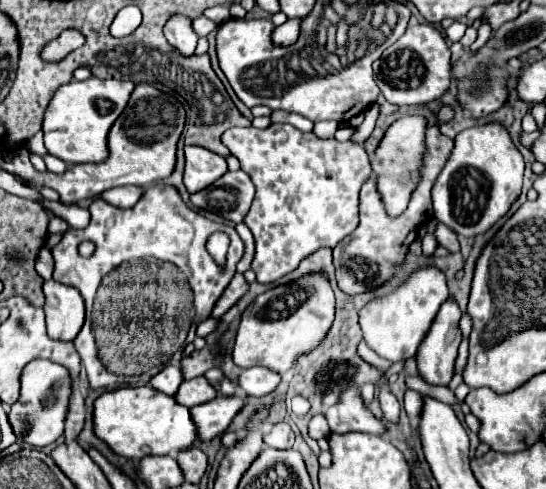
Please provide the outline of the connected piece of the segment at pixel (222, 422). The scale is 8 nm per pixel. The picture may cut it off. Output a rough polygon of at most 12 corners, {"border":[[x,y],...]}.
{"border":[[218,395],[192,407],[198,437],[222,435],[246,397]]}

